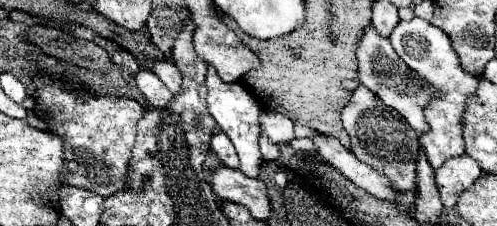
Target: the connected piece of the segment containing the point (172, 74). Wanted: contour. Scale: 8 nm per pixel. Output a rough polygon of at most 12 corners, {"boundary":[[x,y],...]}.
{"boundary":[[147,62],[173,94],[183,78],[173,62]]}

